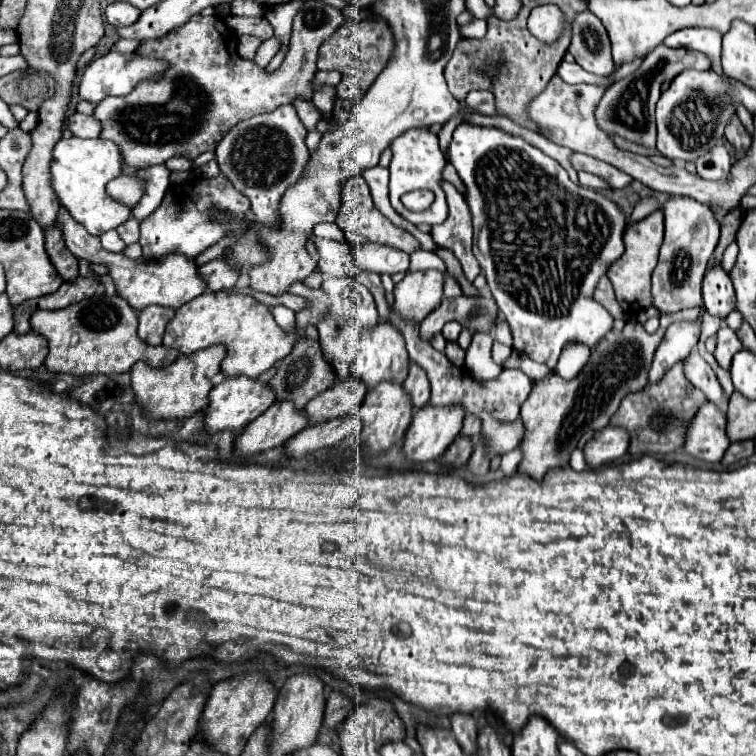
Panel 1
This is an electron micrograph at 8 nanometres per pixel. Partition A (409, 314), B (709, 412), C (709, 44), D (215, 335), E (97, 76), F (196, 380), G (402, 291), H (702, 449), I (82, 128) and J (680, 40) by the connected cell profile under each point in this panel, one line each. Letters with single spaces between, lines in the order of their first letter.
A G
B H
C J
D
E
F
I

